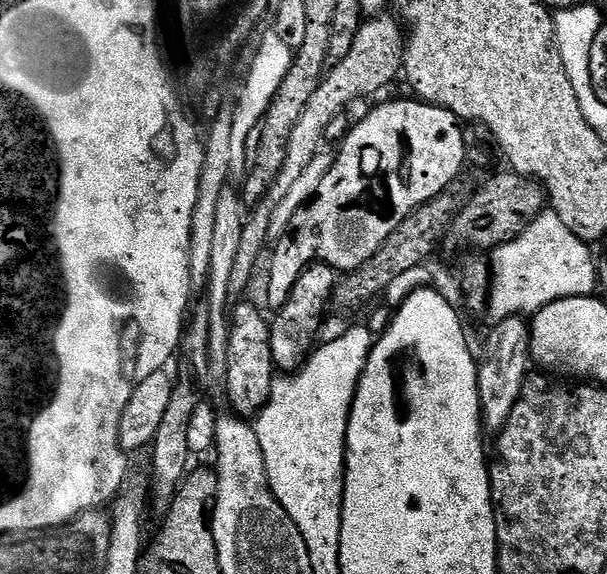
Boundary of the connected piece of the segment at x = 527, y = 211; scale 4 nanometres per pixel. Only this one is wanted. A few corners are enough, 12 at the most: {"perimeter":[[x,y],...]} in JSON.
{"perimeter":[[512,170],[474,191],[451,240],[492,250],[546,211],[545,189]]}

